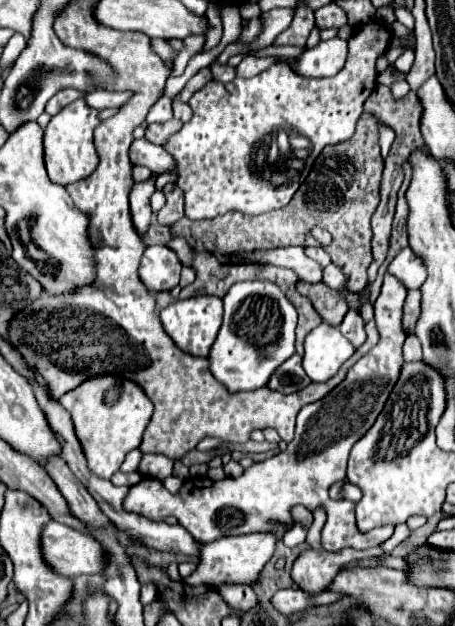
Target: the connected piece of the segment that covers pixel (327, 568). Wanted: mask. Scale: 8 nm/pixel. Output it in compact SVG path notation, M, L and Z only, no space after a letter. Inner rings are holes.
M344 548L340 552L326 552L326 550L304 550L292 566L292 580L306 592L322 592L326 586L334 580L336 572L352 562L362 560L370 556L380 556L382 550L368 548L364 552L358 552L354 548Z

